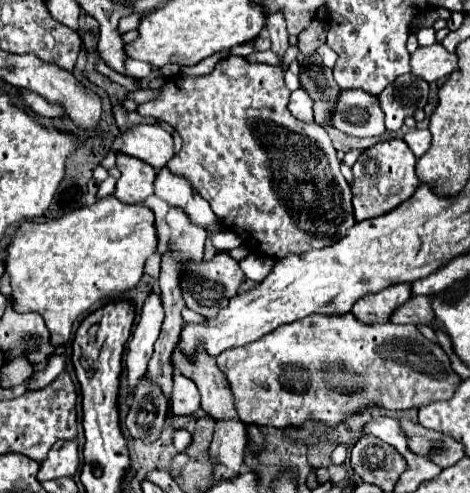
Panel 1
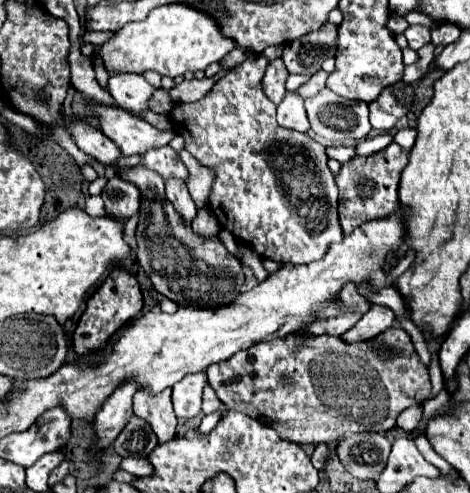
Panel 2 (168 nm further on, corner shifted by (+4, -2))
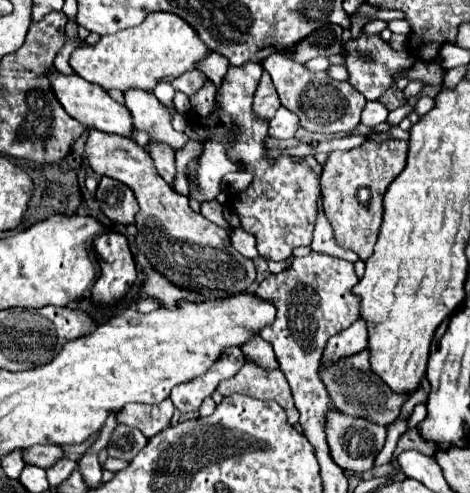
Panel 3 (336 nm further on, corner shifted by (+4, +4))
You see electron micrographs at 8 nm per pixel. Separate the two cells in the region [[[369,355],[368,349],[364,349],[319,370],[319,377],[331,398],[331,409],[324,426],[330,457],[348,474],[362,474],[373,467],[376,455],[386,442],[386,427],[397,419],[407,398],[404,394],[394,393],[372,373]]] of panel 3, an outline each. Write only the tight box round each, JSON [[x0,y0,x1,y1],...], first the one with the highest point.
[[319,349,407,426],[324,406,387,475]]

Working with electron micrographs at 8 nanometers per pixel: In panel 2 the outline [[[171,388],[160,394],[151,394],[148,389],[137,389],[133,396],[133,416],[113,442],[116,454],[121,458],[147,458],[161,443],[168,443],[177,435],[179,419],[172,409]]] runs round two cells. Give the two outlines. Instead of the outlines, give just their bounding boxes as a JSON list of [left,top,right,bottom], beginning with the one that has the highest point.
[[133,388,179,443],[113,415,159,458]]

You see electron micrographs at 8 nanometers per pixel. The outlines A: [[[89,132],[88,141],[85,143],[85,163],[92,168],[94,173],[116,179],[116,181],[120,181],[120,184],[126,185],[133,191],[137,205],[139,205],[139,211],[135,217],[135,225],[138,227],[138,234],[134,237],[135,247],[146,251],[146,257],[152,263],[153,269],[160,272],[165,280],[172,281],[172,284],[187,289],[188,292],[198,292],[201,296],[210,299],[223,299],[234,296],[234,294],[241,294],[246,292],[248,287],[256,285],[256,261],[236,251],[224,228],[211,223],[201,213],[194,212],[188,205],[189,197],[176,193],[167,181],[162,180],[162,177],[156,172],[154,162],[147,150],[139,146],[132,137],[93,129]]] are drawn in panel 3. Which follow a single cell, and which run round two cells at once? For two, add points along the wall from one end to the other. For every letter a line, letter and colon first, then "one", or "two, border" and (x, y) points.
A: one

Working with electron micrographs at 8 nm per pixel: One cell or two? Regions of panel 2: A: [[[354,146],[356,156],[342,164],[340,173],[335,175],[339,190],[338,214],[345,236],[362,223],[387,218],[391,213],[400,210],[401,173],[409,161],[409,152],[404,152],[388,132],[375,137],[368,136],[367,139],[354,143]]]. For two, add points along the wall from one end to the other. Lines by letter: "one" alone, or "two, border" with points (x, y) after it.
A: two, border (392, 139), (385, 147), (372, 154), (356, 156)

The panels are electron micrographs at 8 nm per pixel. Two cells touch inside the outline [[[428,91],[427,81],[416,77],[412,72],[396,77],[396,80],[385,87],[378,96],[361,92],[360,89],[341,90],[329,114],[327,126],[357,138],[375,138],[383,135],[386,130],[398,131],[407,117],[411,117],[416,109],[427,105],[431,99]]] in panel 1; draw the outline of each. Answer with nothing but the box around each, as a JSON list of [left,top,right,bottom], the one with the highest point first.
[[377,72,431,131],[327,89,386,138]]

